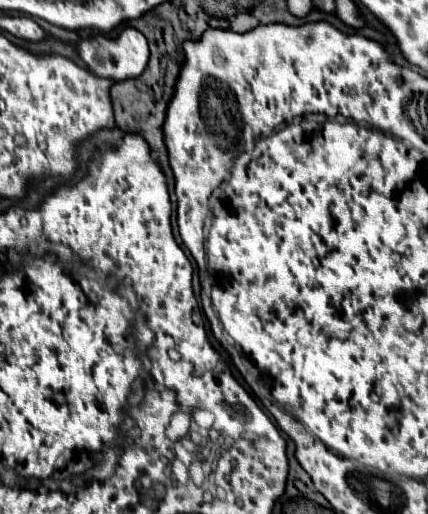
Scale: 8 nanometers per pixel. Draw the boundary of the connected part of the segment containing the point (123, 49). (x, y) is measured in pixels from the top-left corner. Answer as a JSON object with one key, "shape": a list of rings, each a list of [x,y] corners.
{"shape":[[[125,28],[117,38],[107,38],[103,34],[93,36],[93,38],[85,38],[81,42],[75,44],[75,50],[79,54],[79,58],[87,64],[89,72],[99,76],[99,78],[109,78],[113,82],[121,82],[127,78],[137,78],[149,60],[149,46],[145,36],[135,30],[135,28]]]}

